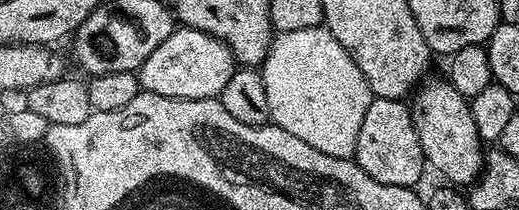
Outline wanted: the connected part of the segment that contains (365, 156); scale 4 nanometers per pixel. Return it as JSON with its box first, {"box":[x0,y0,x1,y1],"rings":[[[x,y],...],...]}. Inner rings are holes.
{"box":[353,99,425,188],"rings":[[[372,99],[369,110],[365,110],[365,119],[361,122],[361,134],[357,134],[353,159],[361,166],[361,170],[365,170],[365,174],[369,174],[369,178],[377,178],[377,182],[402,188],[415,188],[418,185],[425,161],[410,107],[403,100]]]}

